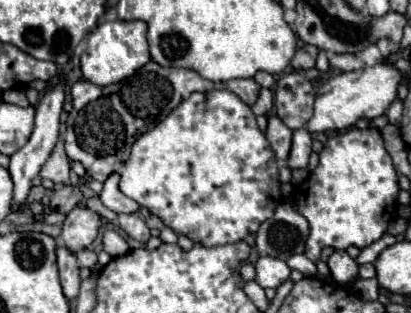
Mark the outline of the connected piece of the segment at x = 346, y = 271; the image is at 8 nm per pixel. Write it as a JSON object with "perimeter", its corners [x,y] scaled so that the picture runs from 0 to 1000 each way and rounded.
{"perimeter":[[[813,799],[813,812],[798,824],[798,850],[803,850],[808,888],[827,907],[856,901],[871,882],[871,843],[861,824],[847,818],[842,799]]]}

